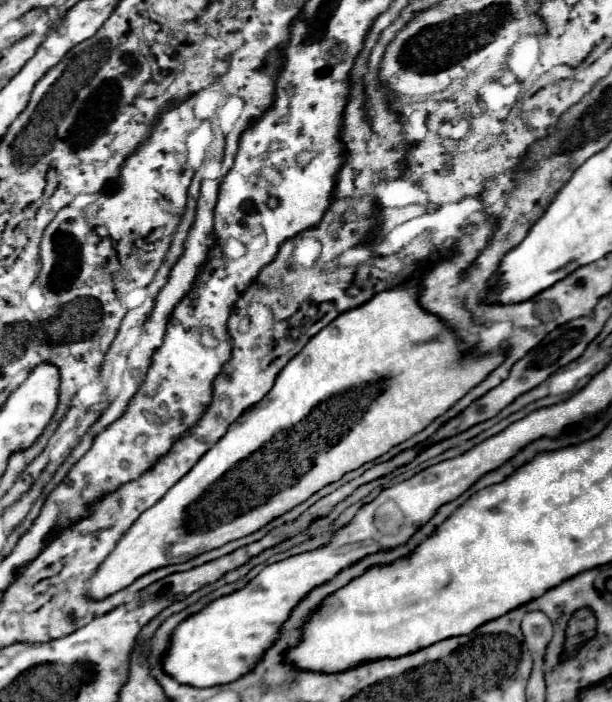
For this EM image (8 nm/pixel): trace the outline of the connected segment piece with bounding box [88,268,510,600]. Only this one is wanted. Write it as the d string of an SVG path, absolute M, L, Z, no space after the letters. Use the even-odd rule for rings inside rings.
M424 268L414 270L394 288L374 294L368 302L342 312L322 328L302 352L282 368L272 390L232 422L228 432L162 500L142 512L92 576L88 596L92 600L102 600L152 570L186 562L202 552L260 530L308 500L320 488L340 480L346 472L380 458L390 448L422 432L434 418L442 416L494 372L510 352L504 348L474 354L462 348L462 338L438 314L420 306L422 274Z

